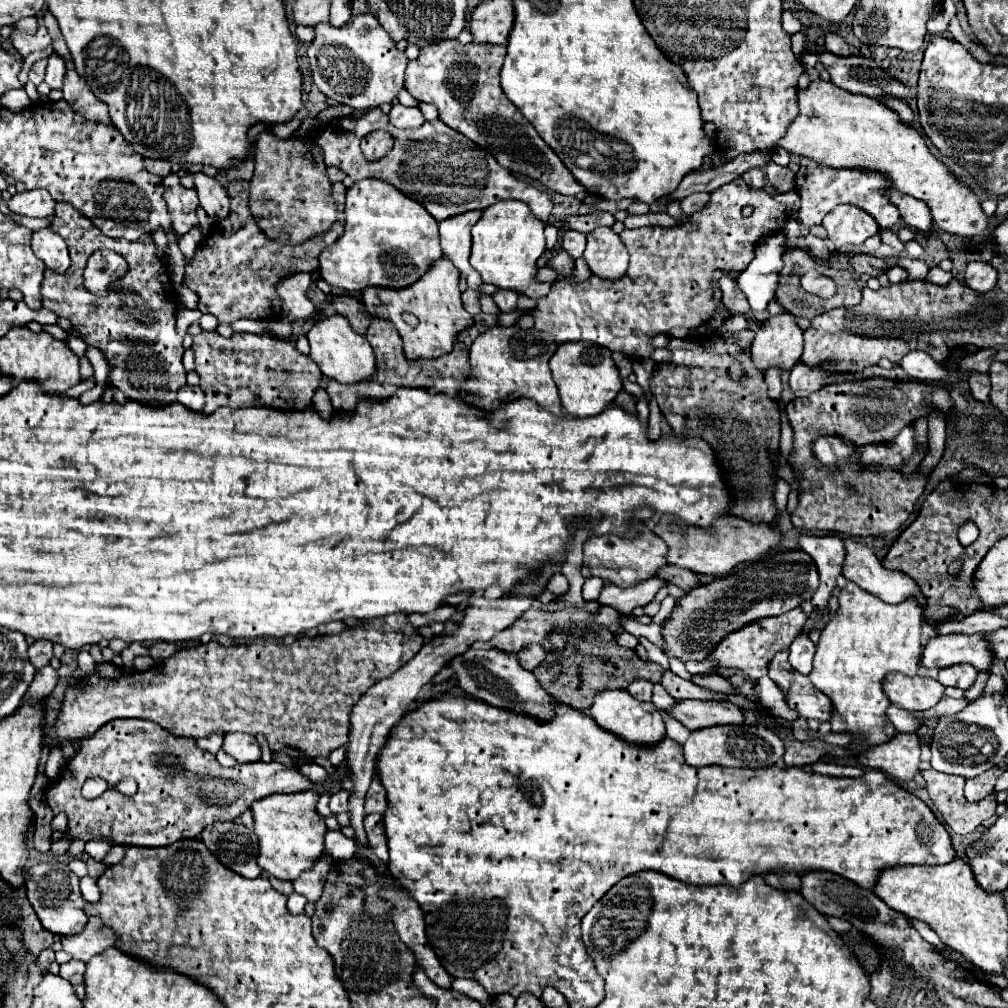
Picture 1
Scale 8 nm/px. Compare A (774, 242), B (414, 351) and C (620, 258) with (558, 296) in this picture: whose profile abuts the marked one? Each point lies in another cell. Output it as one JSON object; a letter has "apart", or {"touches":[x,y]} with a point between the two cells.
{"A":{"touches":[754,248]},"B":"apart","C":{"touches":[623,275]}}

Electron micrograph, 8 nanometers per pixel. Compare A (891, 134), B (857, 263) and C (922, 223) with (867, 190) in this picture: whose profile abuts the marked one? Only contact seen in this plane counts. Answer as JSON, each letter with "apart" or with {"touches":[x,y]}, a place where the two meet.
{"A":{"touches":[835,167]},"B":"apart","C":{"touches":[894,205]}}

